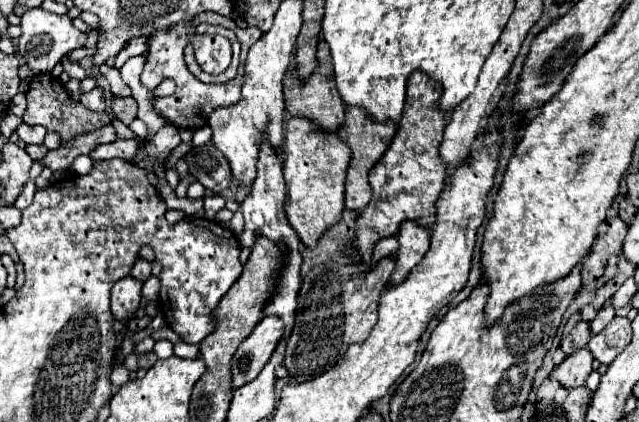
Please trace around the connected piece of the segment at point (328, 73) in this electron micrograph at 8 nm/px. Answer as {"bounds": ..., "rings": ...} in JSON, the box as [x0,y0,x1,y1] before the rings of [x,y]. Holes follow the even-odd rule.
{"bounds":[283,39,345,131],"rings":[[[319,39],[319,47],[317,47],[317,59],[319,65],[315,67],[315,71],[307,77],[307,79],[299,79],[295,75],[287,75],[283,79],[283,89],[285,89],[285,107],[287,113],[291,117],[307,117],[313,123],[317,123],[319,127],[323,127],[325,131],[331,129],[339,129],[339,125],[343,123],[345,117],[345,101],[341,99],[339,91],[337,91],[337,83],[335,83],[335,75],[333,75],[333,61],[331,61],[331,53],[329,53],[329,45],[325,43],[325,39]],[[335,83],[335,89],[333,89]]]}

